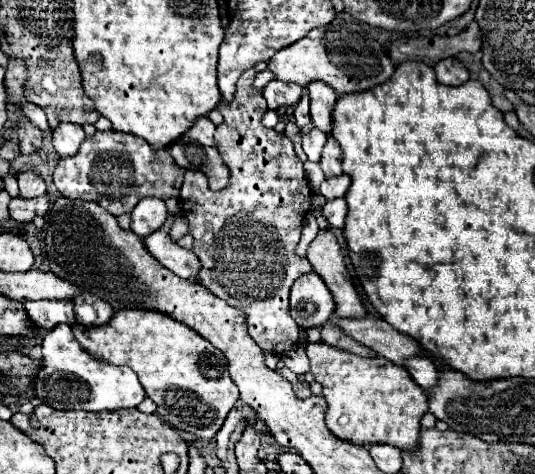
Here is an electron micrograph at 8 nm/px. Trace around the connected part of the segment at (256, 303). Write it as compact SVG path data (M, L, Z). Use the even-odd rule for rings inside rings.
M246 70L236 84L234 98L230 102L220 100L218 110L224 116L224 122L216 128L216 146L224 164L230 170L230 182L226 188L214 192L208 188L208 178L204 172L188 170L184 174L184 184L180 188L182 212L190 224L190 234L194 236L194 254L202 262L198 280L218 298L226 300L230 306L236 306L244 312L248 322L248 332L264 352L284 354L294 348L298 342L300 330L288 314L288 296L296 278L306 272L312 272L306 256L296 256L296 246L302 236L302 226L306 214L310 212L312 190L304 176L300 158L294 152L294 144L284 134L278 134L272 128L262 124L262 116L268 106L262 94L252 90L252 80L256 70Z

